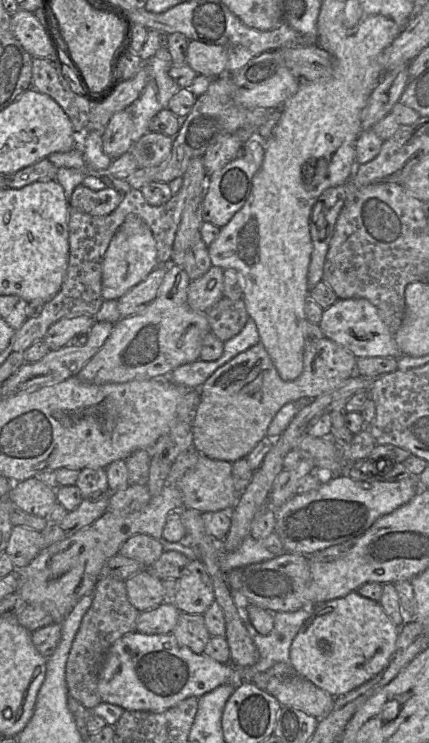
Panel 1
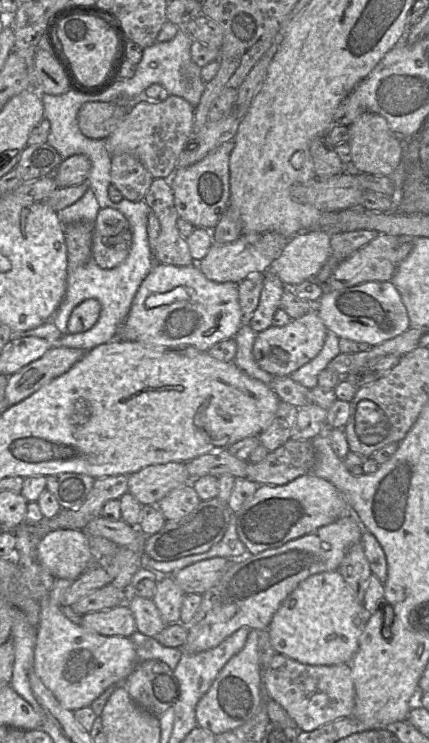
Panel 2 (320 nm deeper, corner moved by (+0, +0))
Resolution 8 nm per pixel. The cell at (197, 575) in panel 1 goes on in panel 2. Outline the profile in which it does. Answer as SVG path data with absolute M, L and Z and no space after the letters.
M165 576L157 583L152 601L167 625L180 623L180 612L185 595L171 576Z

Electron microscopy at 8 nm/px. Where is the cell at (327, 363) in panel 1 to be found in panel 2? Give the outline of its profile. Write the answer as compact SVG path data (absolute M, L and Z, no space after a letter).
M314 307L306 315L291 320L282 327L270 326L258 332L253 344L253 356L258 366L272 376L290 376L314 359L322 350L328 329Z

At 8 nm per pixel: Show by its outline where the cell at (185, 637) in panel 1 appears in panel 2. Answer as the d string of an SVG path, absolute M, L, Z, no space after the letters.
M132 595L126 604L135 618L137 632L155 638L167 626L152 599Z

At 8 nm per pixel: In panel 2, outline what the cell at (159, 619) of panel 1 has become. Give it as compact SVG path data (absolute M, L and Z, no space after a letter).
M127 604L87 613L80 625L103 636L131 637L137 632L135 618Z

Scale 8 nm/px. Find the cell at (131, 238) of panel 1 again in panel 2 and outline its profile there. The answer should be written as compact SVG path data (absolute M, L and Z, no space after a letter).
M110 207L101 208L93 225L92 257L102 269L112 269L128 256L132 231L125 216Z

